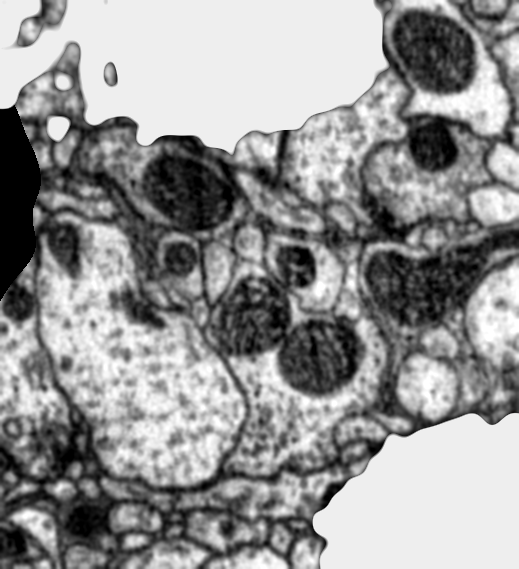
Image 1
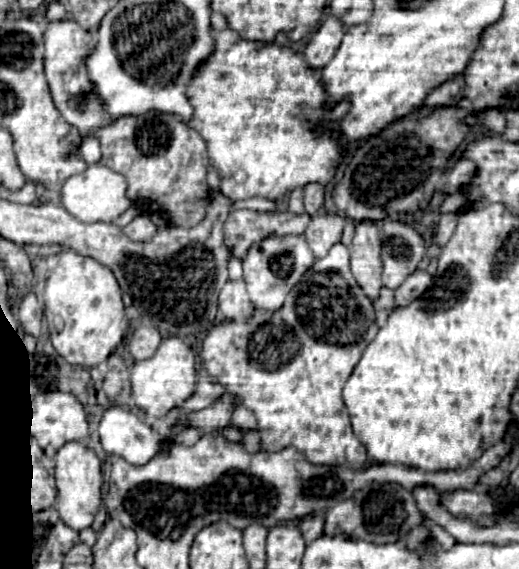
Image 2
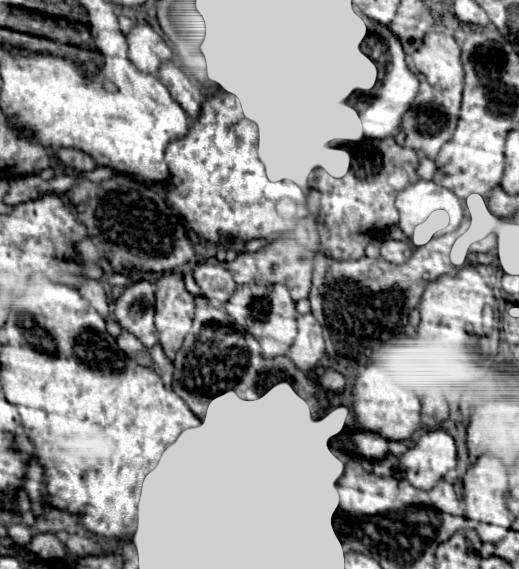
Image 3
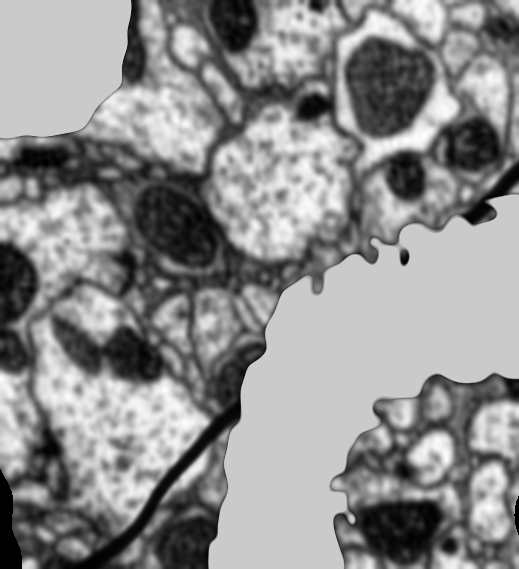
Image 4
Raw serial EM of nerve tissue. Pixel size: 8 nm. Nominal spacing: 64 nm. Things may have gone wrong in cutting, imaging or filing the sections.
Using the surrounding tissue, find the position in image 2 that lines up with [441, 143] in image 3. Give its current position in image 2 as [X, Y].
[78, 129]

